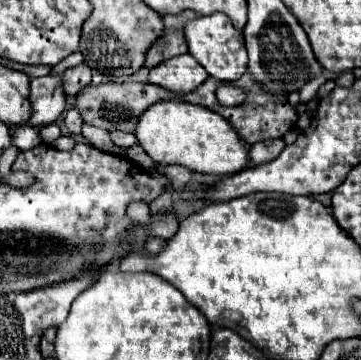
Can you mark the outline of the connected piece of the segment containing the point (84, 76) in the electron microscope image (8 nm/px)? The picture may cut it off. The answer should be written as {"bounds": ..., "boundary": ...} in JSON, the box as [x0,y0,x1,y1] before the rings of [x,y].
{"bounds":[64,63,92,95],"boundary":[[[84,63],[64,71],[64,89],[68,95],[78,95],[86,85],[90,85],[90,81],[92,81],[92,73]]]}

